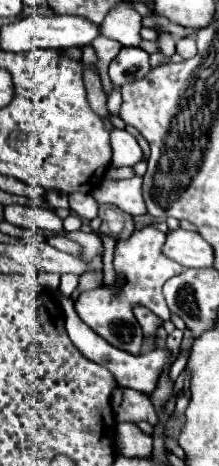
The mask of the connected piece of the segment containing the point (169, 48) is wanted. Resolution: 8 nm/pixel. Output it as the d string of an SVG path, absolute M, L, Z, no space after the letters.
M157 30L157 34L159 34L157 42L161 44L161 52L165 56L171 56L175 52L175 38L169 32L163 32L163 30Z

